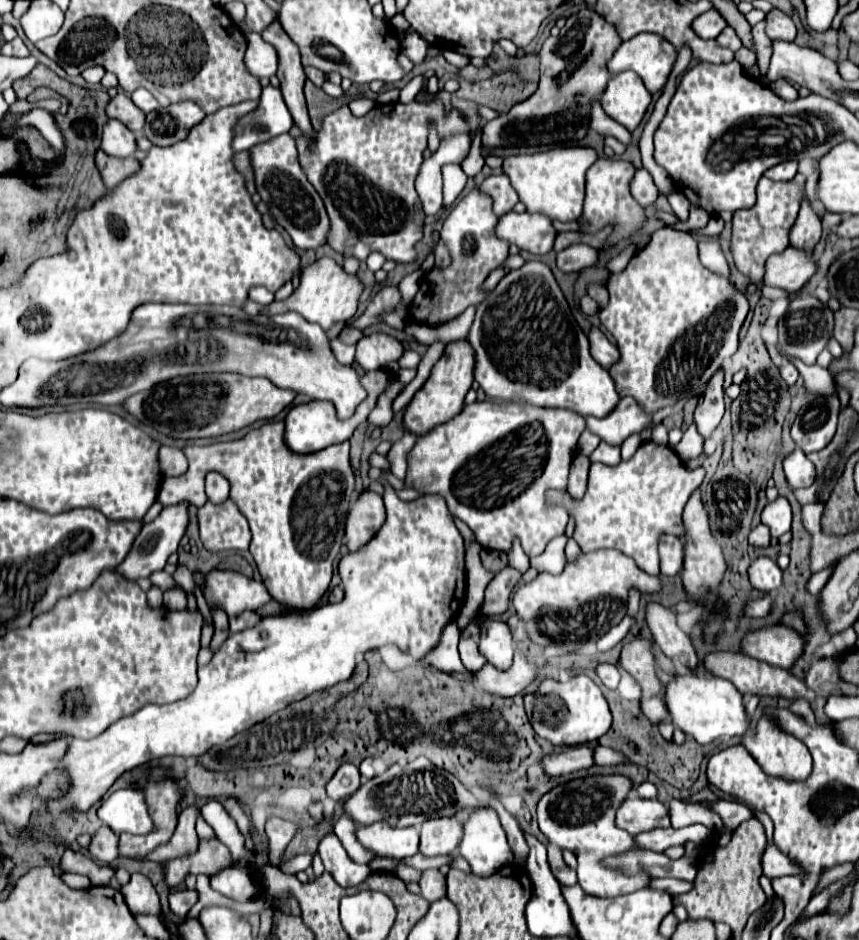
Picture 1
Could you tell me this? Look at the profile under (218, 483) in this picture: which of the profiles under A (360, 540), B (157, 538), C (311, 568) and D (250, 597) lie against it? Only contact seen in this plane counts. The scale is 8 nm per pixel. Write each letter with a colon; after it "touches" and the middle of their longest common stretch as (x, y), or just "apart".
A: apart
B: apart
C: touches (220, 474)
D: apart

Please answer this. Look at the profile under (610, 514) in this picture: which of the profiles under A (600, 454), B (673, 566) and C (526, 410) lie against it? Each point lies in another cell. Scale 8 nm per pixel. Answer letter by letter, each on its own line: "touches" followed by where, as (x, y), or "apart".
A: touches (606, 464)
B: touches (658, 547)
C: touches (557, 503)

